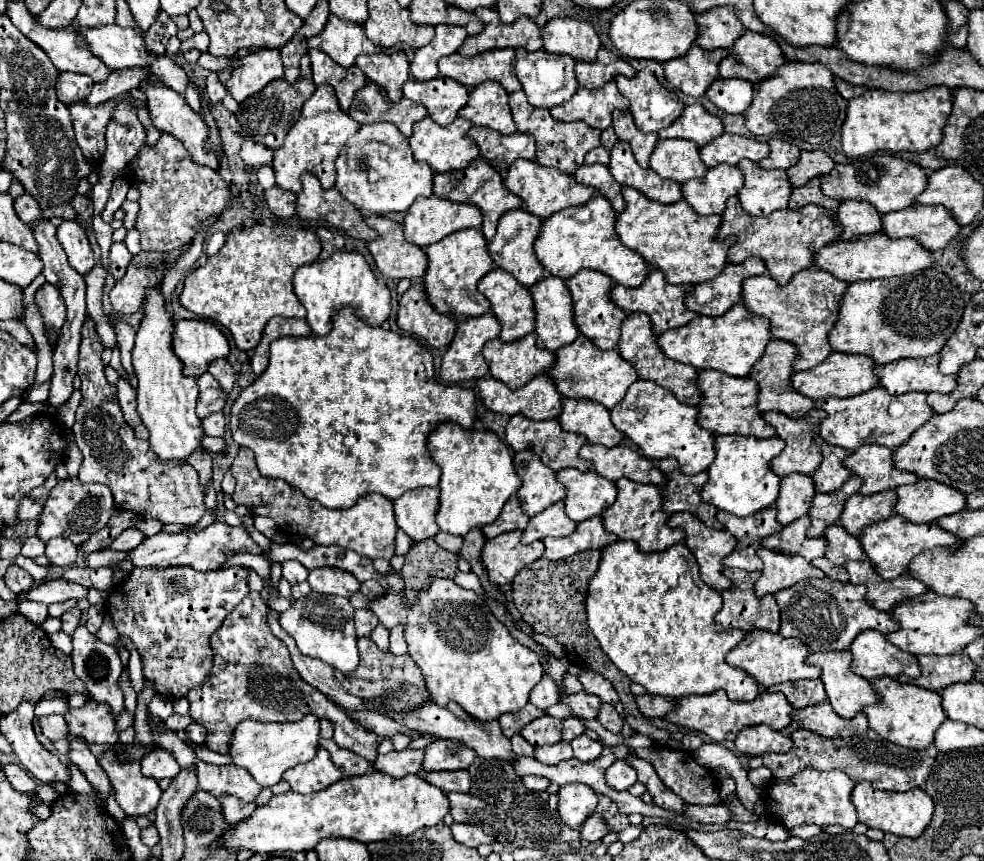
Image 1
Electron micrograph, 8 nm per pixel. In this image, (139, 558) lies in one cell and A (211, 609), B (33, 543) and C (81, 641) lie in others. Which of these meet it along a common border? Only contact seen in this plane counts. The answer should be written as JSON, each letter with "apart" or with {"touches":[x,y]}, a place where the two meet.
{"A":{"touches":[176,566]},"B":"apart","C":"apart"}

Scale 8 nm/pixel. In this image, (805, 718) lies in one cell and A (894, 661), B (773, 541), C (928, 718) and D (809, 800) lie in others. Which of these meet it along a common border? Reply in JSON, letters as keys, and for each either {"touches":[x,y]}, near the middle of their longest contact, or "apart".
{"A":"apart","B":"apart","C":{"touches":[866,721]},"D":"apart"}

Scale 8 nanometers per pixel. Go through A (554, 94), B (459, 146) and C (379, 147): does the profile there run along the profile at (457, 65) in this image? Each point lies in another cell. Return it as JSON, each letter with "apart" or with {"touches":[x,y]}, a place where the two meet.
{"A":{"touches":[515,71]},"B":"apart","C":"apart"}

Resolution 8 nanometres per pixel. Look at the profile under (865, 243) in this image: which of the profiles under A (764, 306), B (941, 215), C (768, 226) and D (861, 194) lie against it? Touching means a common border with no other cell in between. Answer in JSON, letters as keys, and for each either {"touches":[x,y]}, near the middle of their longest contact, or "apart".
{"A":{"touches":[831,274]},"B":{"touches":[907,237]},"C":{"touches":[821,248]},"D":"apart"}

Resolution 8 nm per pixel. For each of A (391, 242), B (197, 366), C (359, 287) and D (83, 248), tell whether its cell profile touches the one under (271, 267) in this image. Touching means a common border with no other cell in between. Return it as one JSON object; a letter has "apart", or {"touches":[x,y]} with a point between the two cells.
{"A":"apart","B":{"touches":[210,321]},"C":{"touches":[293,286]},"D":"apart"}

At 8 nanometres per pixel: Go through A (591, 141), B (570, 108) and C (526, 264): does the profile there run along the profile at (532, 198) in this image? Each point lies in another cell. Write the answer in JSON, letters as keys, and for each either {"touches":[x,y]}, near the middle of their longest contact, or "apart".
{"A":{"touches":[553,168]},"B":"apart","C":{"touches":[532,213]}}

